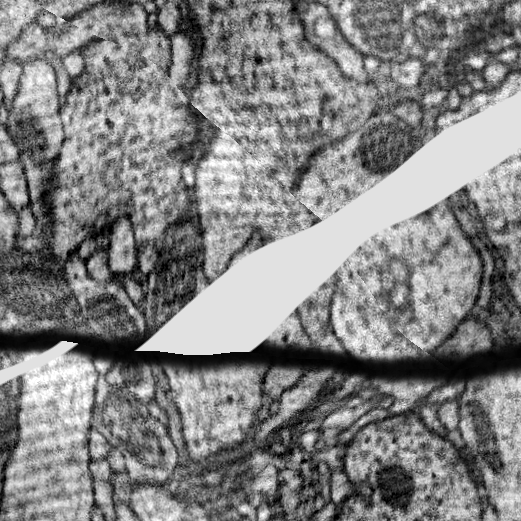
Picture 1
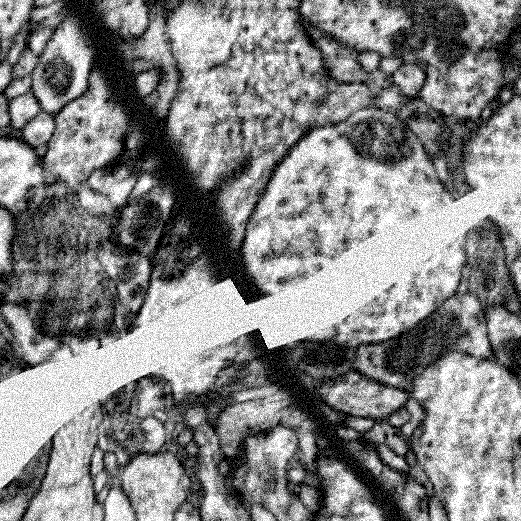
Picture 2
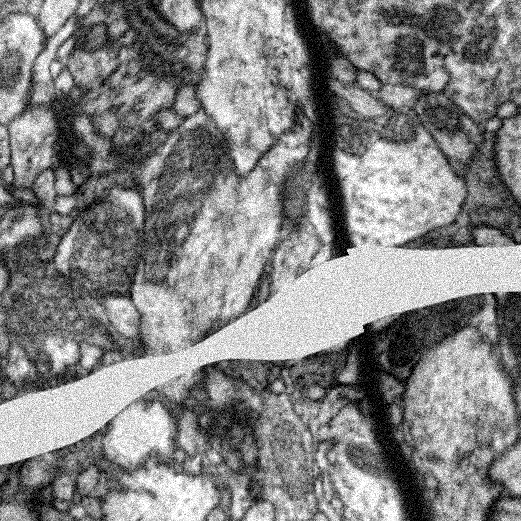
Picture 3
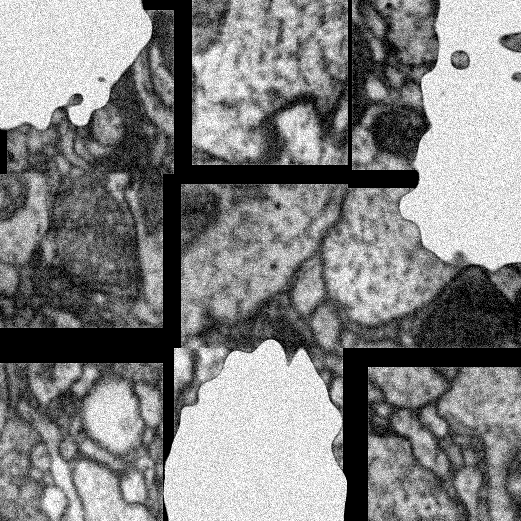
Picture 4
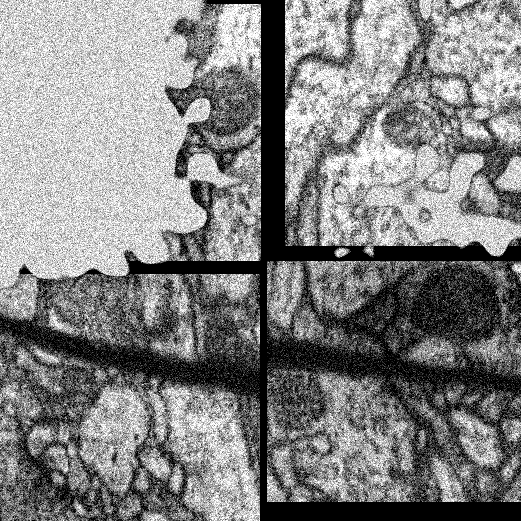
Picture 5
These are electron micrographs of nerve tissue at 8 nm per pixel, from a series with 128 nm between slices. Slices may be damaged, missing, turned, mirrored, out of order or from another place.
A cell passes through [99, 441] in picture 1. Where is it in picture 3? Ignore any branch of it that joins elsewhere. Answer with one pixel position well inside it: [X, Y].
[63, 489]

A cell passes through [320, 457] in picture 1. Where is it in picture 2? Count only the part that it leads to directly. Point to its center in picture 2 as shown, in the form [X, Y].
[259, 474]

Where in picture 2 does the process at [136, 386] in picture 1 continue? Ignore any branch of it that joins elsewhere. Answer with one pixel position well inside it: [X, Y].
[120, 399]

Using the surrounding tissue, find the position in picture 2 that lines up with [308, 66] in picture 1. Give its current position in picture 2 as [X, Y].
[299, 74]

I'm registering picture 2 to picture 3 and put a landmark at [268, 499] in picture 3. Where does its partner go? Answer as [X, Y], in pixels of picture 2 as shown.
[232, 494]

